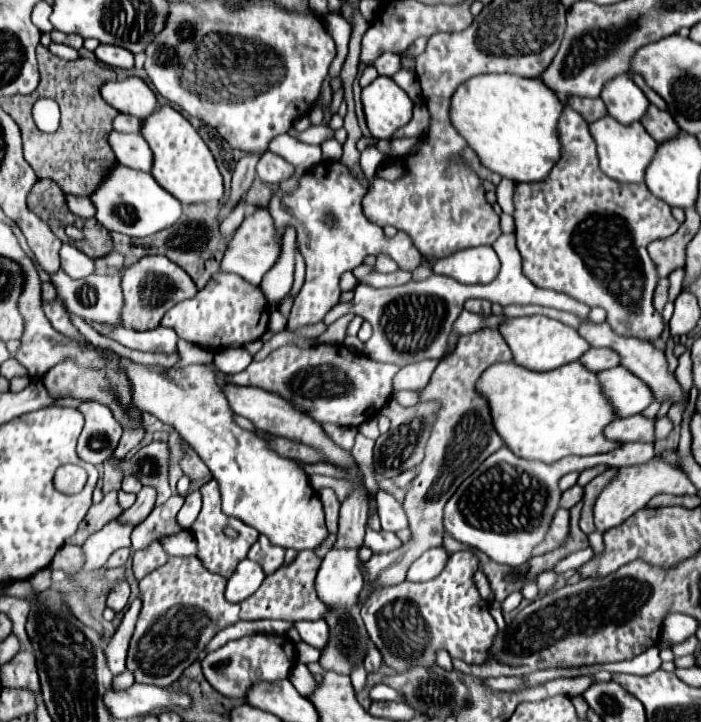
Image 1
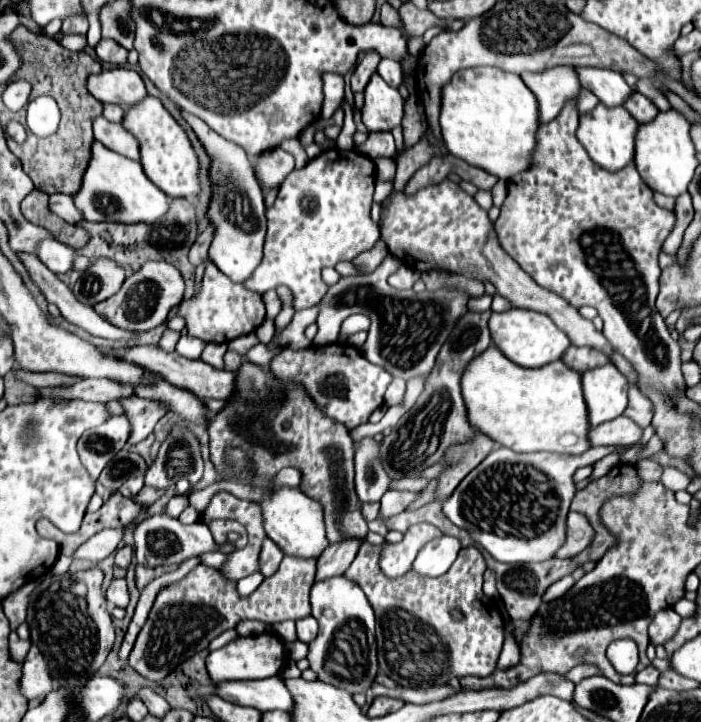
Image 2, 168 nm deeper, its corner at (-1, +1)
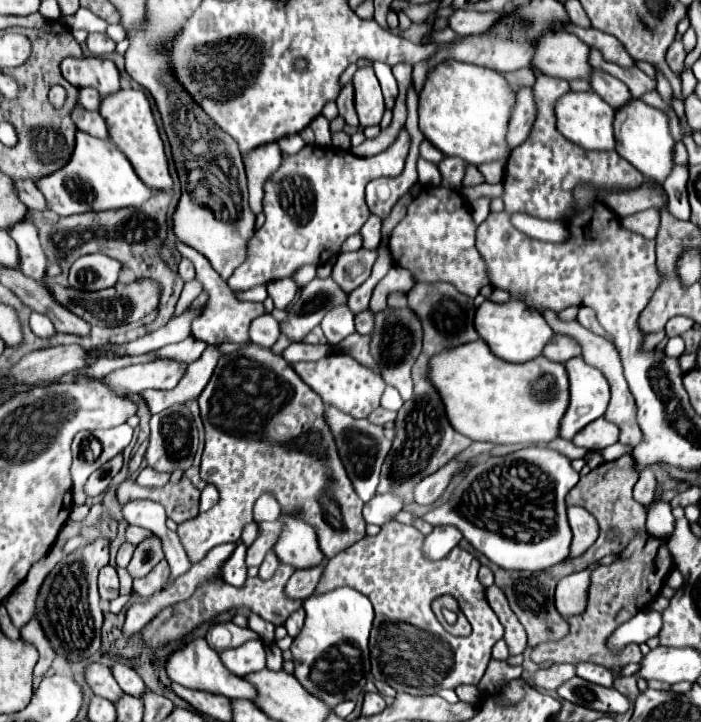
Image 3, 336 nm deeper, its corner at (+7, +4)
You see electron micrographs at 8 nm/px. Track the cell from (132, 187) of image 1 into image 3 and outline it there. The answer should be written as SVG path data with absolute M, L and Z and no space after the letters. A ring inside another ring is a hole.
M85 131L75 133L75 149L69 163L61 167L61 171L37 179L35 185L45 195L47 209L57 215L137 207L151 197L151 189L137 177L129 159L109 139L97 139Z

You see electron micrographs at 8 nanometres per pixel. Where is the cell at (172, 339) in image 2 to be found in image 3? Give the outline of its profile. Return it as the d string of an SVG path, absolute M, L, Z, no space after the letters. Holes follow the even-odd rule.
M193 279L193 281L189 281L189 283L183 287L183 293L181 293L181 297L179 297L179 303L177 303L175 315L181 315L181 313L185 311L185 307L187 307L187 305L191 305L191 303L199 297L199 293L201 293L201 291L203 291L201 283L197 283L195 279Z

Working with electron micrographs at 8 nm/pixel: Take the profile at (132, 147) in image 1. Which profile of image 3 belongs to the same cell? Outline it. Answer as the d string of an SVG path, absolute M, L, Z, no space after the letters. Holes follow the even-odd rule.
M77 105L73 109L73 121L77 125L77 129L93 135L93 137L99 137L99 139L107 139L107 125L103 121L103 117L97 113L97 111L85 111L81 105Z

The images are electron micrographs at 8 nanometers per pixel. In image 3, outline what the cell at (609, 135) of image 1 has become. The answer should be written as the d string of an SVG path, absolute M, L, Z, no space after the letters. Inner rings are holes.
M569 91L555 103L555 117L557 117L557 131L581 145L583 149L595 149L595 151L611 151L615 149L615 137L613 137L613 115L615 109L607 105L595 91Z

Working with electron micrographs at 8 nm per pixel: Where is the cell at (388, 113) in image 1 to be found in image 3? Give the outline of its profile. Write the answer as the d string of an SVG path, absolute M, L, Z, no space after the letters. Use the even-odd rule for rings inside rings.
M371 65L361 67L353 77L353 89L355 89L355 111L359 115L361 127L379 125L385 105L381 87L377 83L375 71Z

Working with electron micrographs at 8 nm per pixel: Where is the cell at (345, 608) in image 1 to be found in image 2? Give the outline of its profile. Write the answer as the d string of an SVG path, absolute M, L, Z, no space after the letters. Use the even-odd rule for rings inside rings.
M347 576L317 580L311 588L311 608L319 622L319 634L309 644L309 664L319 680L345 688L349 694L365 692L377 676L375 616L363 590Z

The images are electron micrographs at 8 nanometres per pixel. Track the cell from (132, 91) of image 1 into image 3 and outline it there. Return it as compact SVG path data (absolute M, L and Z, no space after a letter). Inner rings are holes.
M65 57L61 61L63 77L75 87L93 87L101 97L119 91L119 71L105 57Z

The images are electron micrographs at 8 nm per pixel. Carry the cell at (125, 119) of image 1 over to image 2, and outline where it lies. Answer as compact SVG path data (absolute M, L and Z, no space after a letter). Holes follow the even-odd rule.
M103 104L103 116L109 120L109 122L117 122L121 124L123 122L123 108L121 106L113 106L113 104Z

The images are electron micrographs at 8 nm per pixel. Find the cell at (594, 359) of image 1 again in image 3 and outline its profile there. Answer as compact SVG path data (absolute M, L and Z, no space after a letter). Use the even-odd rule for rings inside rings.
M555 333L553 339L549 339L549 343L545 345L543 355L545 355L549 361L565 363L567 359L573 359L573 357L581 355L581 347L579 347L579 343L577 343L573 337Z

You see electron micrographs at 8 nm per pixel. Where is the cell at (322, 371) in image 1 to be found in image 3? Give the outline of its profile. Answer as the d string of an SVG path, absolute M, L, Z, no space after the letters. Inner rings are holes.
M345 353L327 355L325 359L319 359L315 363L305 363L305 361L295 363L293 369L317 395L321 395L321 399L327 405L335 405L335 407L339 407L341 411L349 413L355 419L369 417L369 413L373 413L379 407L381 395L387 387L385 381L377 373L363 367L361 363L357 363L353 357L349 357Z

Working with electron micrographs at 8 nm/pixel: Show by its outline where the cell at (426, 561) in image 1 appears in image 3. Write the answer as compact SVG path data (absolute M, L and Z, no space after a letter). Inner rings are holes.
M435 527L423 545L423 553L427 559L435 561L441 559L445 553L449 553L459 541L463 539L463 535L457 531L457 527Z

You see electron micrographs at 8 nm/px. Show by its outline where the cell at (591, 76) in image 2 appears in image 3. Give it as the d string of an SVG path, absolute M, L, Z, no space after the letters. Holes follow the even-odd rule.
M549 31L549 35L541 35L539 43L535 43L535 55L533 55L533 67L543 71L545 75L551 77L561 77L561 79L589 79L591 65L589 65L589 45L585 45L577 35L567 33L567 31Z

